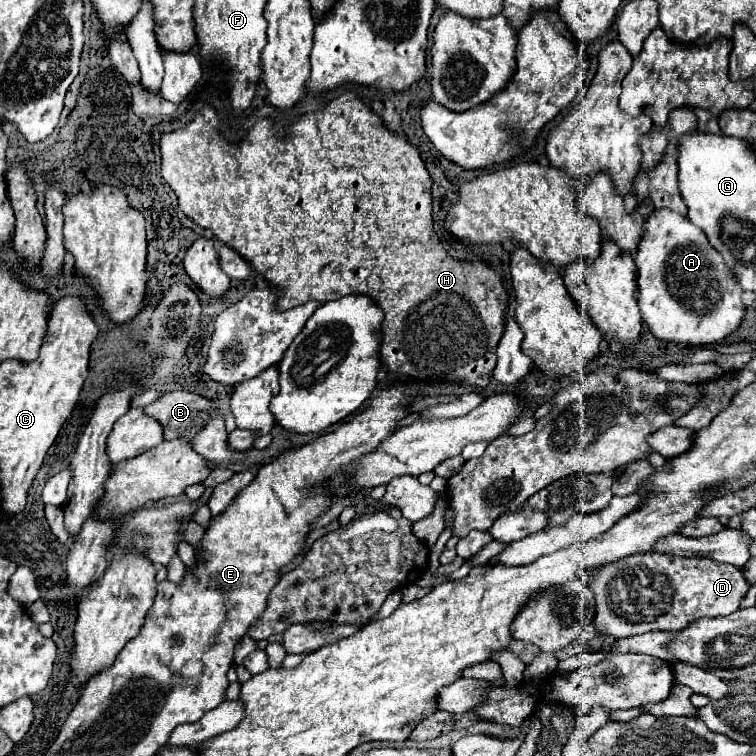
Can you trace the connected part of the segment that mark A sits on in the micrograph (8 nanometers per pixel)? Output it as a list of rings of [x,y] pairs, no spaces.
[[[659,208],[649,214],[643,224],[641,240],[637,244],[635,264],[639,270],[639,310],[647,328],[667,342],[677,342],[685,346],[707,346],[719,344],[729,336],[743,318],[745,306],[741,300],[741,286],[729,266],[723,262],[721,254],[709,244],[703,230],[699,230],[687,216],[673,212],[669,208]]]

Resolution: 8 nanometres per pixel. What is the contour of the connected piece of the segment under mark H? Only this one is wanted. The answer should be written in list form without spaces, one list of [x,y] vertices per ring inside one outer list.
[[[345,90],[337,98],[325,102],[319,110],[299,116],[297,122],[293,124],[279,124],[273,118],[261,118],[249,128],[249,132],[239,144],[225,140],[225,136],[219,132],[217,126],[221,118],[217,116],[217,110],[211,104],[205,104],[203,108],[195,112],[193,120],[181,130],[161,134],[161,140],[159,140],[159,148],[163,156],[161,174],[165,182],[175,190],[179,198],[179,208],[185,212],[185,216],[189,216],[201,228],[211,228],[219,242],[237,250],[243,258],[251,262],[257,274],[263,274],[271,284],[283,290],[283,298],[277,304],[279,310],[295,308],[299,304],[305,304],[307,300],[317,300],[323,304],[323,302],[335,300],[335,294],[337,296],[369,294],[385,312],[381,362],[387,366],[391,374],[397,374],[397,378],[419,378],[419,380],[429,380],[429,378],[461,380],[477,388],[485,388],[489,384],[489,376],[497,362],[495,348],[505,330],[507,292],[501,284],[499,274],[491,268],[491,264],[483,260],[471,260],[471,262],[461,260],[459,262],[457,258],[449,256],[449,252],[439,242],[433,230],[433,214],[431,214],[431,184],[433,182],[419,156],[419,148],[413,142],[409,142],[407,136],[387,130],[387,126],[383,124],[383,118],[375,114],[353,90]]]

